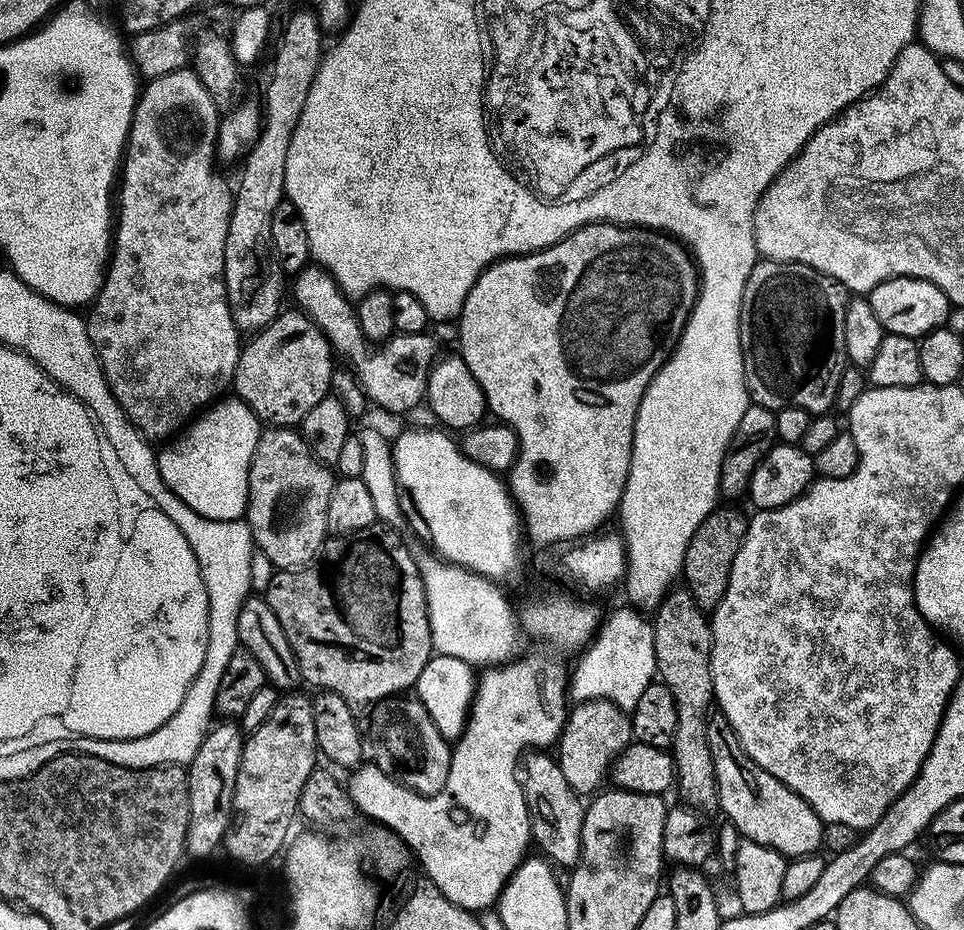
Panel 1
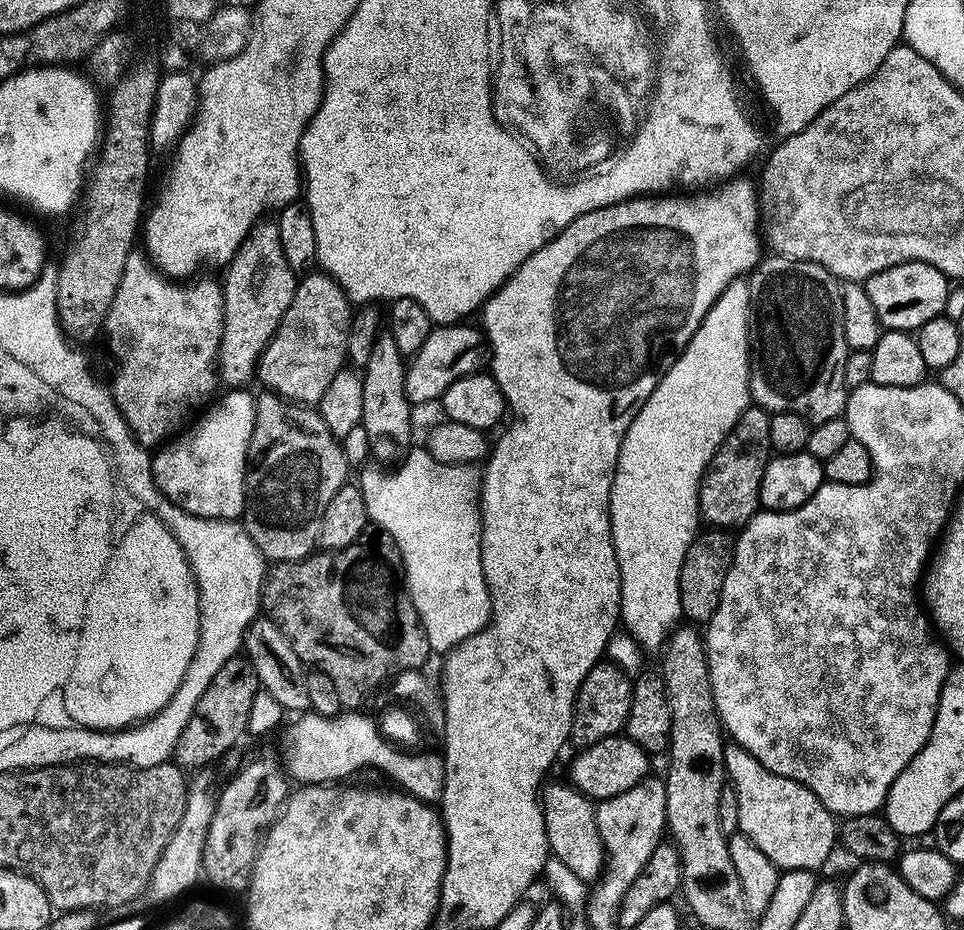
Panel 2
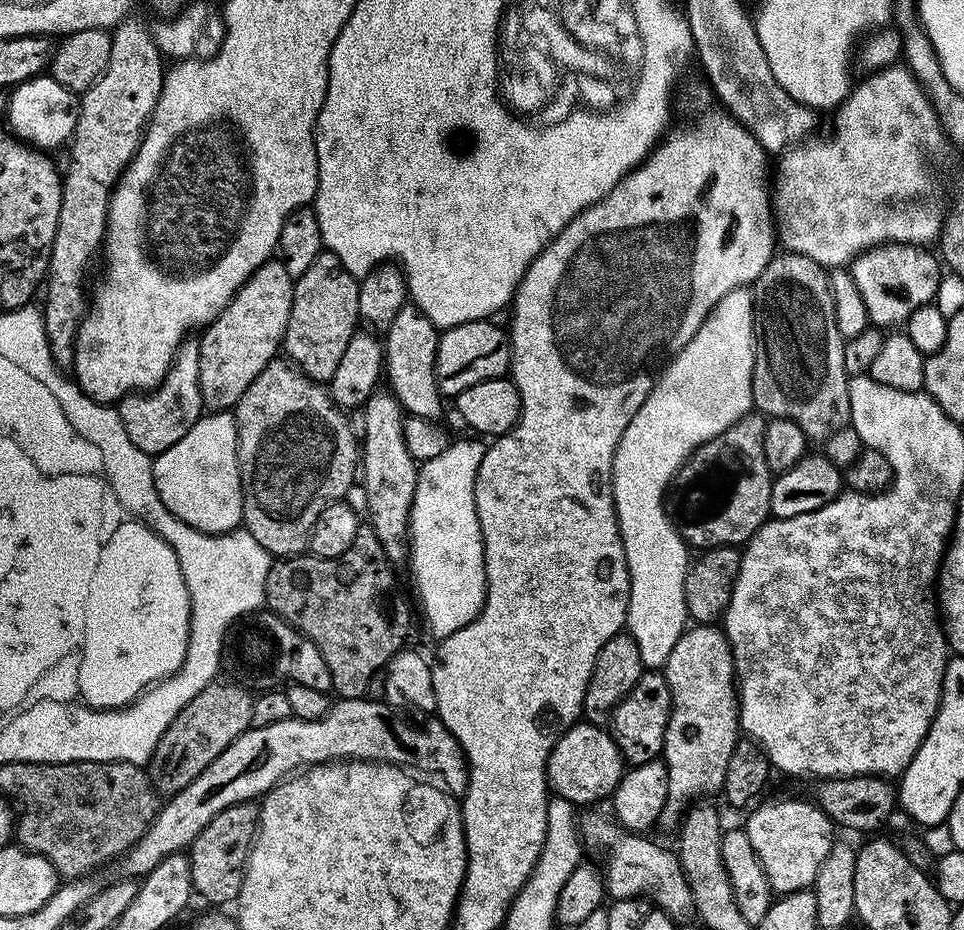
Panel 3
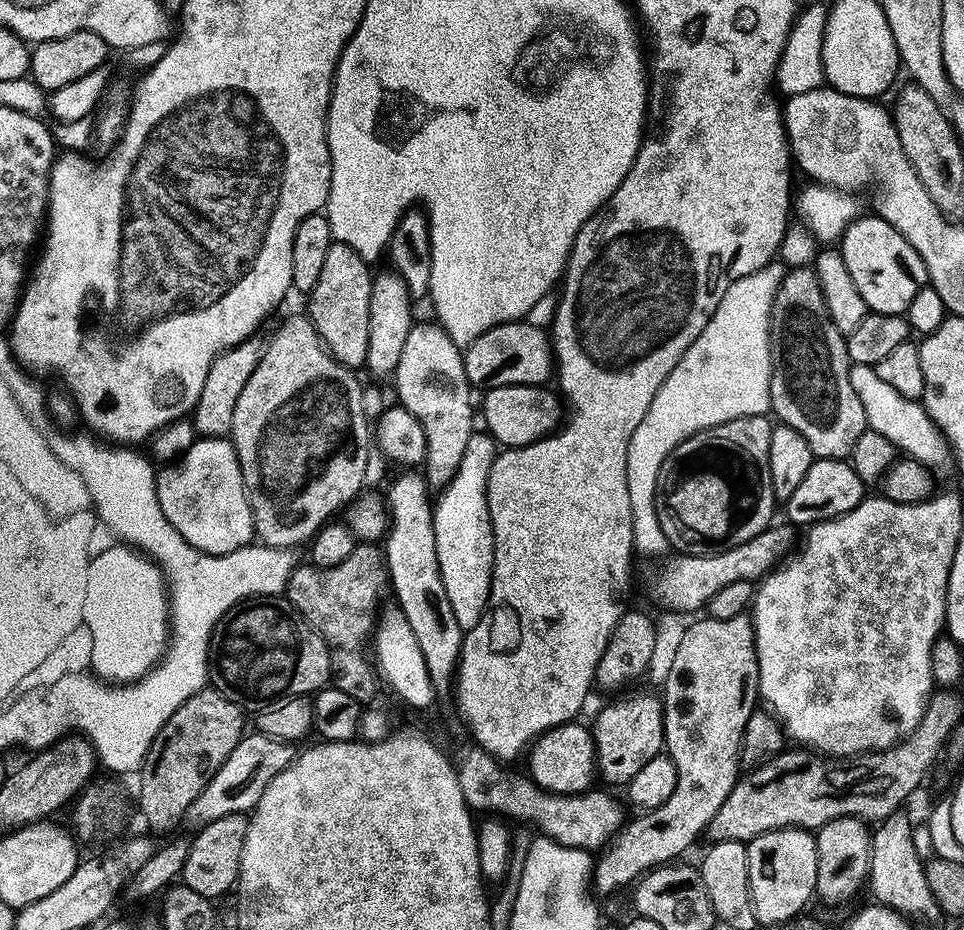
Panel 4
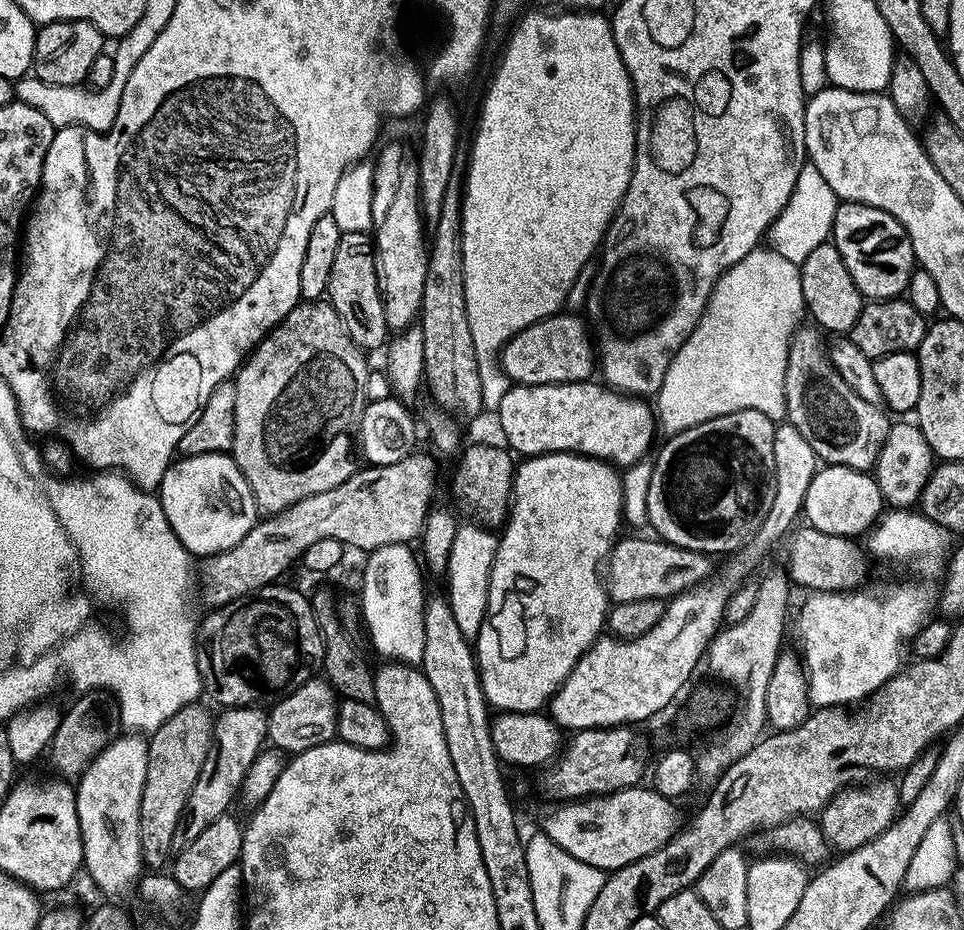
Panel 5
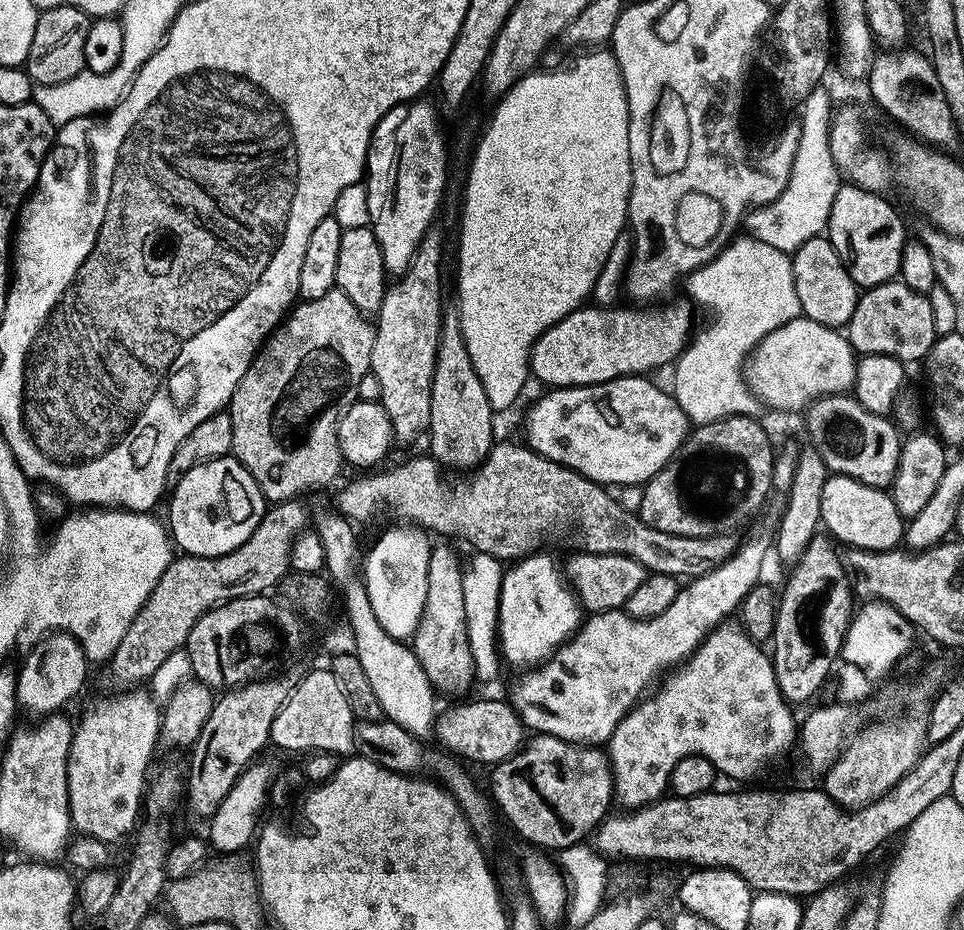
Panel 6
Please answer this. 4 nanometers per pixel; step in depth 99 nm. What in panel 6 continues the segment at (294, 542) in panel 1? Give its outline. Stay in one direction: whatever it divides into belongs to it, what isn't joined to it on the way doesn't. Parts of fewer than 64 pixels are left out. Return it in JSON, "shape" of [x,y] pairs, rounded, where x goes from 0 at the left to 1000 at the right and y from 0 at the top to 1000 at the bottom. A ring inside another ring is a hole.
{"shape":[[[345,312],[329,323],[308,326],[274,367],[243,419],[239,446],[242,454],[240,489],[259,505],[275,539],[308,537],[318,525],[338,524],[352,510],[355,502],[352,452],[371,430],[376,406],[386,394],[384,381],[389,362],[387,345],[373,335],[357,314]]]}

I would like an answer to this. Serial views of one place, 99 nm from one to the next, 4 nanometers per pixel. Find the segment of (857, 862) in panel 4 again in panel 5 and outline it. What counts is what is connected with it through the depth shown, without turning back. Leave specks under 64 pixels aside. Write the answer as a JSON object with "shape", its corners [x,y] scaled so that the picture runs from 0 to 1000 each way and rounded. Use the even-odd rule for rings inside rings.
{"shape":[[[909,837],[904,841],[897,841],[891,845],[885,845],[870,852],[857,868],[849,874],[851,896],[856,904],[868,912],[867,916],[874,918],[885,915],[888,911],[902,905],[917,892],[924,888],[935,872],[933,849],[928,842],[921,837]]]}

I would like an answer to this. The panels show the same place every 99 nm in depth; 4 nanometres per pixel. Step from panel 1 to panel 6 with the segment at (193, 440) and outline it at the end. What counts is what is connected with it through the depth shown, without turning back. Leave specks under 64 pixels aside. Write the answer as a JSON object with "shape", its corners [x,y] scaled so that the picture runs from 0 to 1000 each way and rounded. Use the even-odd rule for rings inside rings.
{"shape":[[[240,488],[210,495],[177,529],[172,563],[182,588],[197,598],[239,596],[239,591],[251,587],[251,583],[263,574],[276,549],[276,539],[268,518]]]}

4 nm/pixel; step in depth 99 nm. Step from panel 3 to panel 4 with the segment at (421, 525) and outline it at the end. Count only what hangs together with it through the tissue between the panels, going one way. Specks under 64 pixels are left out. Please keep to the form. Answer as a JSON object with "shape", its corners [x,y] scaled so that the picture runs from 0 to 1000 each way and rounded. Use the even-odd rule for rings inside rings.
{"shape":[[[491,463],[471,514],[461,522],[455,530],[456,539],[451,539],[448,548],[450,583],[453,587],[459,630],[463,632],[467,656],[471,656],[471,665],[475,665],[475,673],[482,677],[491,675],[500,665],[510,629],[512,578],[504,523],[508,501],[515,496],[516,489],[517,478],[505,463]]]}

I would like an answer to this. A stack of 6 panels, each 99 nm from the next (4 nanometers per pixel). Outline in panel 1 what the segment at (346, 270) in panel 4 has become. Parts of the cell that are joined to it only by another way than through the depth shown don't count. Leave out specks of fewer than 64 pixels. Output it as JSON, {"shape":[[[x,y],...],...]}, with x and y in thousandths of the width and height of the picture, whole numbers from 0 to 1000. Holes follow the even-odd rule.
{"shape":[[[314,333],[302,334],[291,334],[276,353],[271,353],[258,365],[261,366],[258,370],[256,367],[250,373],[247,394],[240,412],[243,422],[245,417],[244,425],[251,432],[255,432],[255,437],[261,439],[261,444],[278,458],[310,457],[311,452],[317,449],[317,445],[322,445],[322,441],[326,441],[326,437],[330,437],[330,432],[334,432],[337,426],[341,425],[344,415],[344,370],[336,362],[334,354]]]}

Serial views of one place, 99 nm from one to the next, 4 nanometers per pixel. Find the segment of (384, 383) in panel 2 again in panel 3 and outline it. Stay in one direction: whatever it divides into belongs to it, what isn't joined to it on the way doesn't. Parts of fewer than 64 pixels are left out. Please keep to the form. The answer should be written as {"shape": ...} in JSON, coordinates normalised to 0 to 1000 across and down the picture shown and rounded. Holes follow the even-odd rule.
{"shape":[[[390,419],[376,437],[378,443],[378,469],[376,465],[376,516],[378,512],[378,529],[382,532],[382,546],[386,549],[385,567],[392,574],[404,602],[414,604],[422,599],[425,585],[421,577],[424,575],[423,560],[427,553],[427,541],[432,534],[434,523],[434,497],[425,488],[419,470],[420,444],[415,444],[416,431],[412,430],[402,419]]]}

